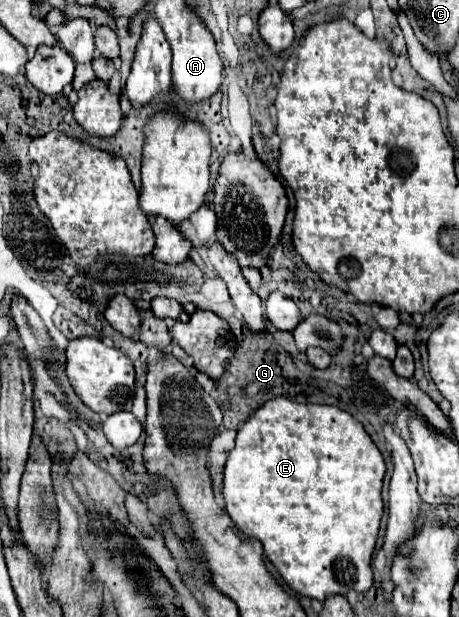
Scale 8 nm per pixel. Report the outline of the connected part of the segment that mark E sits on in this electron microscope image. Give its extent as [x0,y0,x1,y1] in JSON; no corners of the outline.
[224,397,386,601]

